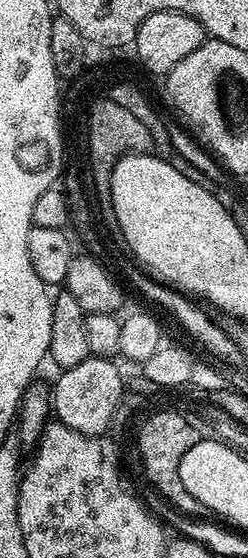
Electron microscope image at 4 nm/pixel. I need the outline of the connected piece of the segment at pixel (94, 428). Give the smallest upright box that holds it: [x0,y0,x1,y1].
[52,355,124,436]

